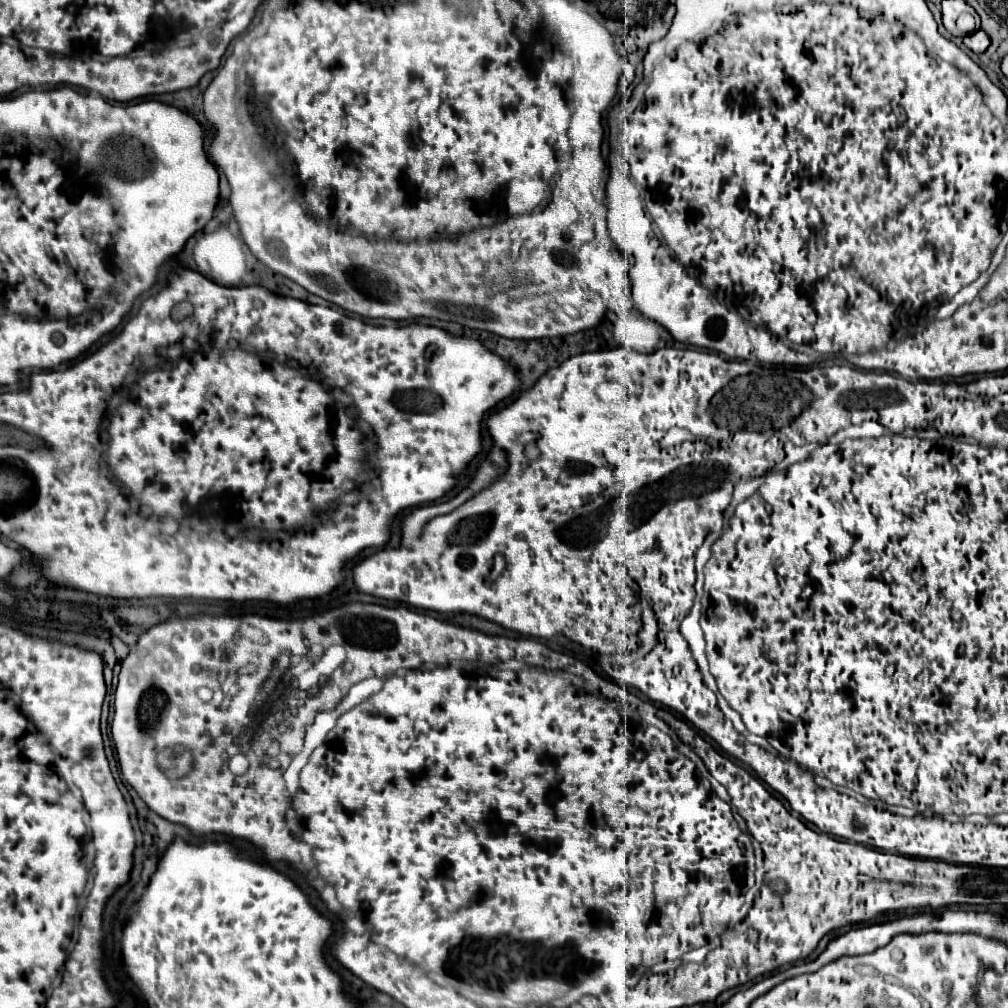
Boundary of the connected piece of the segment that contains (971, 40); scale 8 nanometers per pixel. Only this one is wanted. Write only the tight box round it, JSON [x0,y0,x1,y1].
[963,30,989,54]

